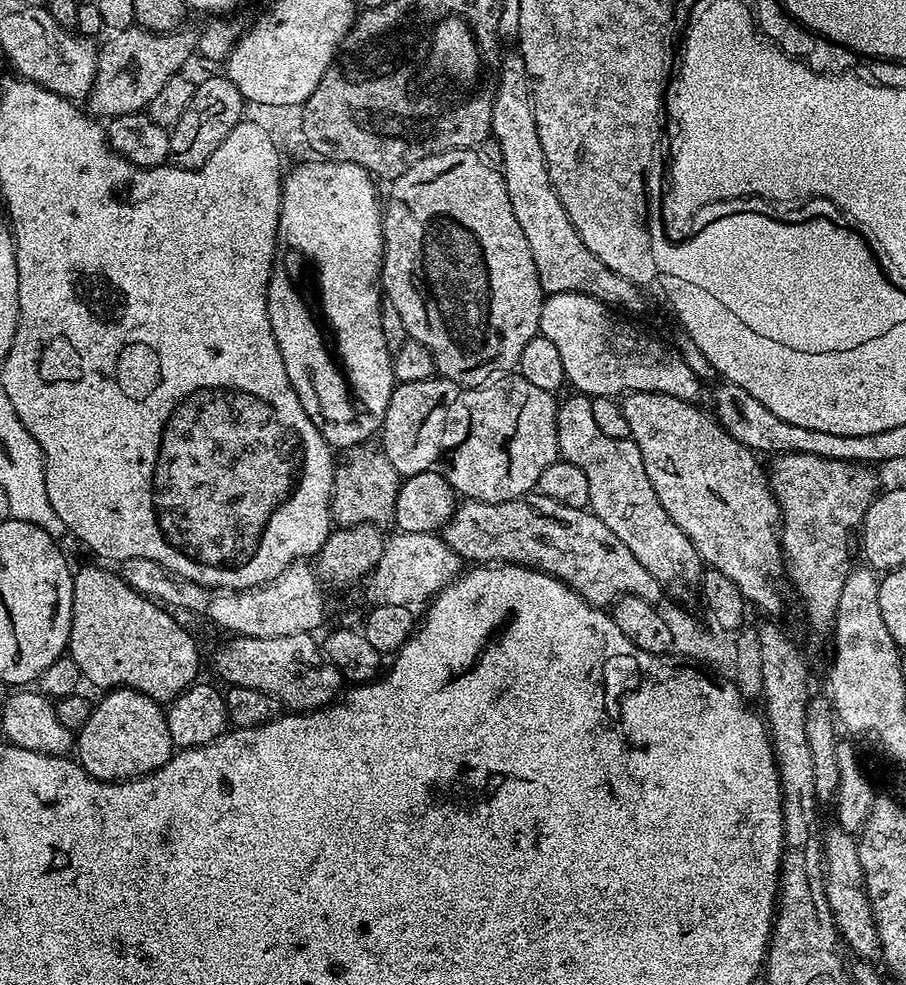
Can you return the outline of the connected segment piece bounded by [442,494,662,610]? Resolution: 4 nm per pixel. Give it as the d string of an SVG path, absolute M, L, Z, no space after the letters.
M539 494L531 498L507 500L501 504L465 499L444 525L442 541L464 562L476 560L472 562L480 566L515 565L531 568L535 572L545 572L562 581L585 603L599 610L607 609L623 596L637 596L650 605L655 605L656 599L662 596L662 586L654 578L654 574L650 574L650 570L646 570L646 567L634 558L626 543L622 542L605 522L600 521L595 513L583 508L562 506Z

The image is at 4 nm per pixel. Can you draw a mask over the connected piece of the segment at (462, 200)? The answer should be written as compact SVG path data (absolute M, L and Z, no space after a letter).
M452 149L449 152L434 153L433 156L415 162L414 166L406 170L401 177L391 181L390 188L392 193L386 196L386 203L382 208L384 213L382 288L386 293L387 303L394 310L398 310L398 314L402 317L402 326L406 326L409 337L426 346L426 350L430 350L434 358L437 373L443 379L453 380L461 389L475 390L487 385L501 374L511 373L520 363L522 350L526 350L526 342L533 340L540 331L539 318L546 293L538 278L534 258L530 254L530 242L526 242L526 234L522 234L522 226L518 226L518 218L514 218L514 206L510 206L510 194L504 185L503 175L497 169L486 166L478 158L475 150Z

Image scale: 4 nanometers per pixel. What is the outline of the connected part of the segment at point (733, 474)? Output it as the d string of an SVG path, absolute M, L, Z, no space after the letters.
M630 392L622 400L626 423L630 426L630 439L642 454L646 478L650 478L658 502L665 508L666 514L685 532L698 550L701 561L707 567L726 574L726 578L738 586L745 601L752 603L753 600L760 608L776 610L780 606L780 596L768 584L768 575L772 572L768 563L775 556L777 559L782 552L778 541L780 508L776 505L767 481L762 480L761 473L760 476L756 472L752 473L749 467L754 459L752 449L730 438L724 428L709 415L703 416L696 406L695 403L658 392Z

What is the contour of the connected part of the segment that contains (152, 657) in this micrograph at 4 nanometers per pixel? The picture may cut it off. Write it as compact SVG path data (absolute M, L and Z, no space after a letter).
M77 571L72 578L72 632L68 635L67 651L72 660L78 662L81 677L96 688L104 688L100 690L129 688L141 692L161 706L175 700L197 683L200 652L191 634L163 611L167 612L159 603L133 590L115 571Z

